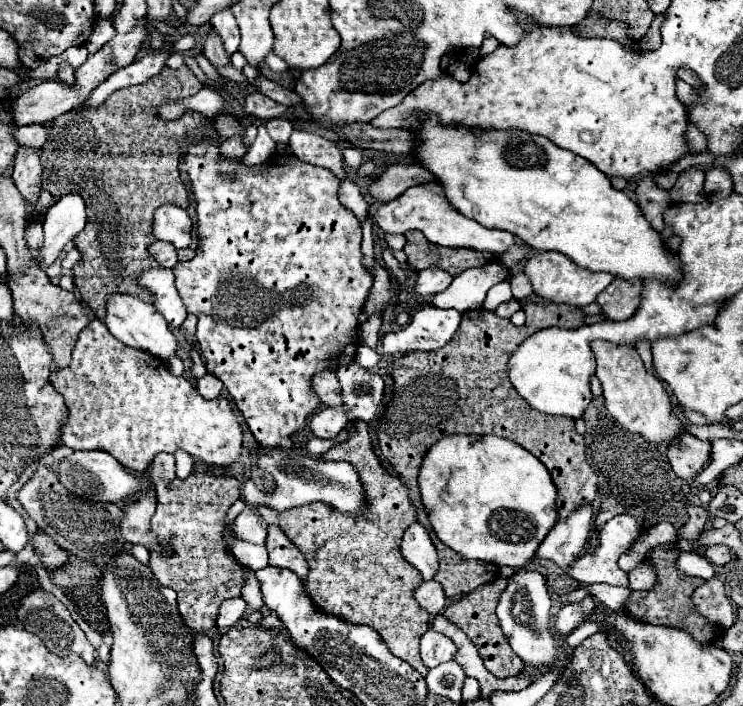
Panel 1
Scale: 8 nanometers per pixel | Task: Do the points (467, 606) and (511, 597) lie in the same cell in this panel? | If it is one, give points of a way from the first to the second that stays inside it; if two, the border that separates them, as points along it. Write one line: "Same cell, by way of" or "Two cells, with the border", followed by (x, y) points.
Two cells, with the border (507, 578), (506, 588), (503, 588), (502, 594), (499, 596), (495, 614), (498, 616), (499, 626), (510, 642), (514, 653)

